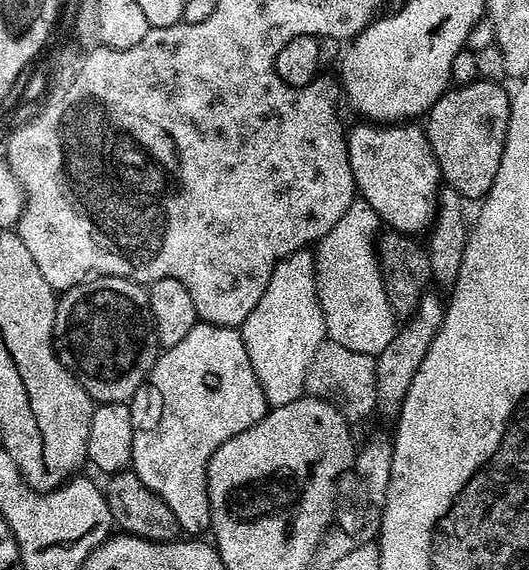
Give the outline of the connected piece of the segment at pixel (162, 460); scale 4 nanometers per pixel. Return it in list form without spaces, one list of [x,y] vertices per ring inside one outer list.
[[[196,322],[178,344],[166,347],[160,353],[129,405],[133,416],[130,469],[134,470],[145,488],[157,492],[157,496],[165,500],[184,535],[206,535],[211,529],[211,505],[207,495],[209,460],[225,440],[233,440],[237,432],[245,432],[245,428],[257,424],[269,409],[261,380],[257,380],[253,364],[249,364],[249,352],[245,352],[242,333],[233,326]]]

